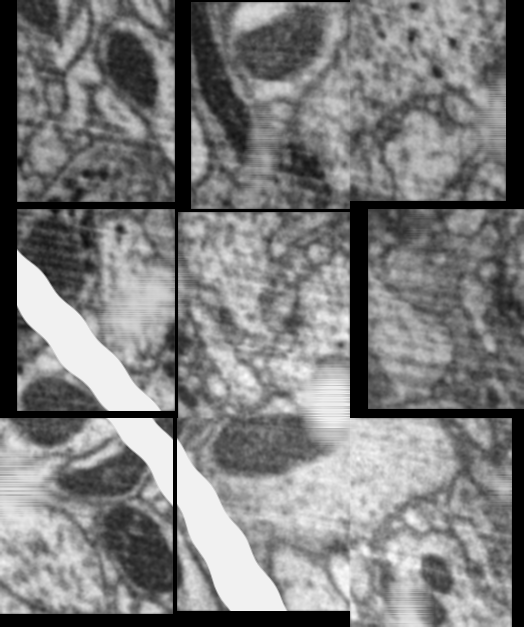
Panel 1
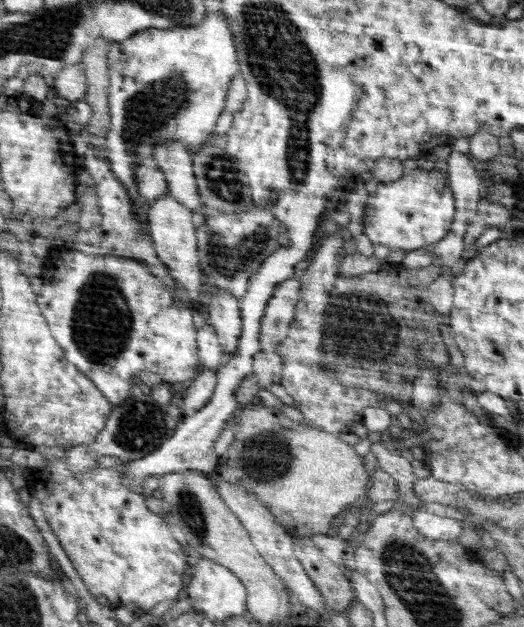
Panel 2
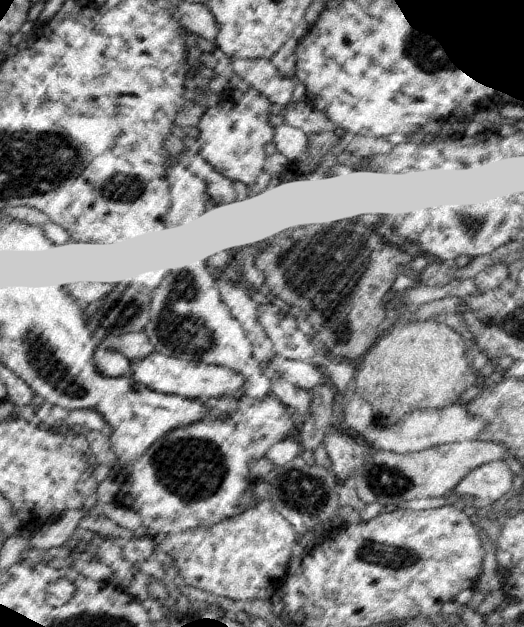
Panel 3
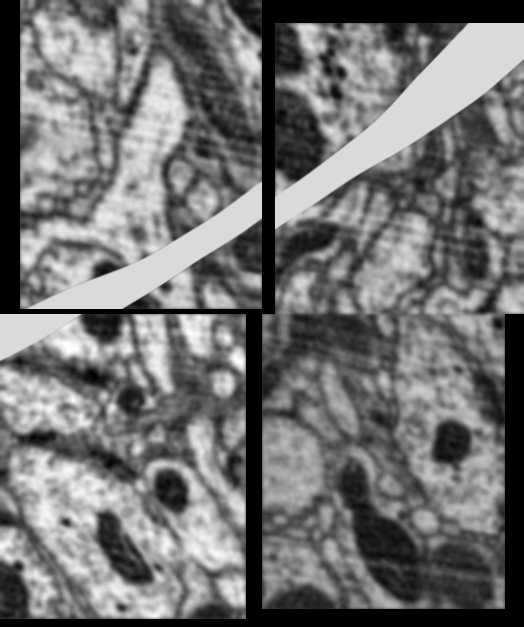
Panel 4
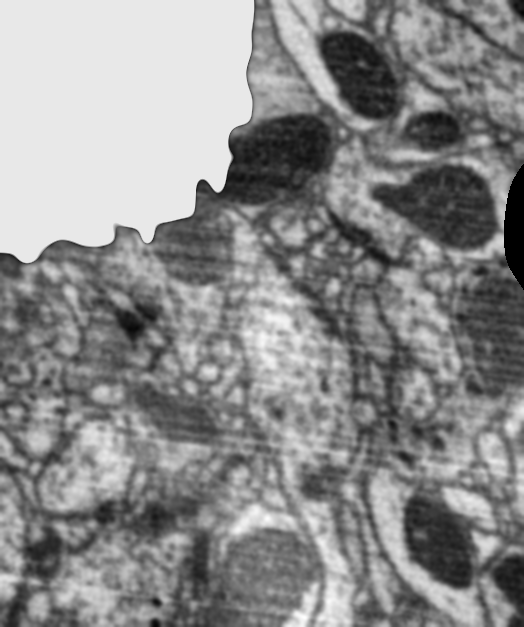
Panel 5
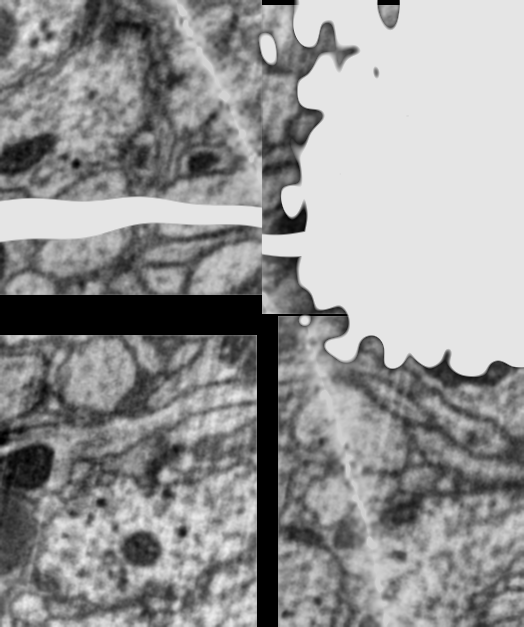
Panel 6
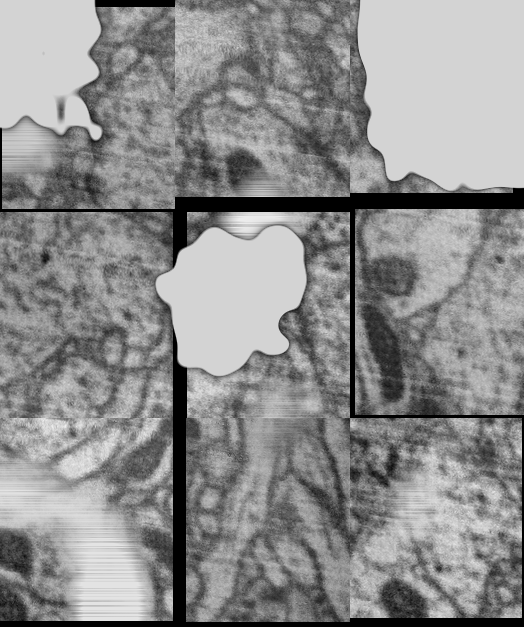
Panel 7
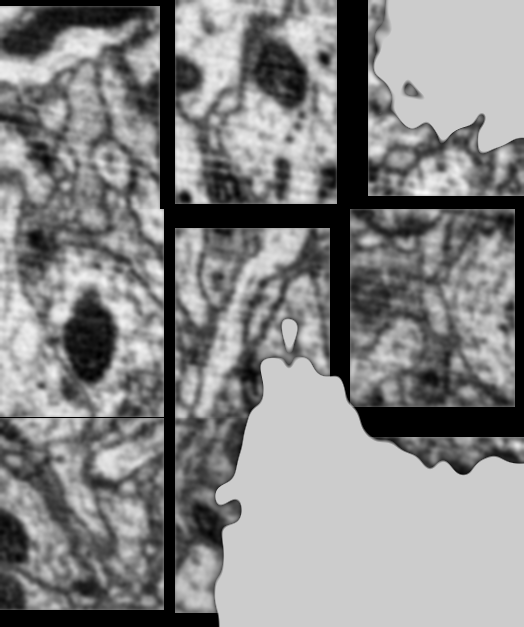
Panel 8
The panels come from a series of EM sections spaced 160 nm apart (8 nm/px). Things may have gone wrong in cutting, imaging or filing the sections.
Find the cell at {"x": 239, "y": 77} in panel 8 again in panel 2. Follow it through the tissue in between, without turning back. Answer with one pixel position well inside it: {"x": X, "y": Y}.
{"x": 166, "y": 85}

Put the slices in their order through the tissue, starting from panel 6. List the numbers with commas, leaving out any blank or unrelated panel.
6, 4, 3, 2, 8, 7, 1, 5

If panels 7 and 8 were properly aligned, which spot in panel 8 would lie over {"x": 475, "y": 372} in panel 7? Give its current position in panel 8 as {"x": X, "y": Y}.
{"x": 283, "y": 161}

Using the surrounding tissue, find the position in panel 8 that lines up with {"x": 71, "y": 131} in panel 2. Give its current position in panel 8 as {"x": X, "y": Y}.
{"x": 56, "y": 137}

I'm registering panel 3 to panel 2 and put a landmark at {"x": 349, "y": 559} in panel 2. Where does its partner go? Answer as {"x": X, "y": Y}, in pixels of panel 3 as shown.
{"x": 522, "y": 363}

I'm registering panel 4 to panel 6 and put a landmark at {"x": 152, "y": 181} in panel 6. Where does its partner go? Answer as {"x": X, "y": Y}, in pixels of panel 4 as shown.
{"x": 148, "y": 432}

